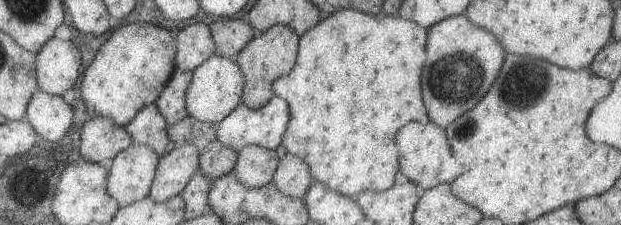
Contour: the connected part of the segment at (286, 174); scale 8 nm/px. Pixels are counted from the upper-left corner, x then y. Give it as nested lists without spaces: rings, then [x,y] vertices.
[[[286,154],[281,158],[277,172],[273,174],[272,183],[281,194],[303,199],[313,182],[308,163],[297,156]]]

